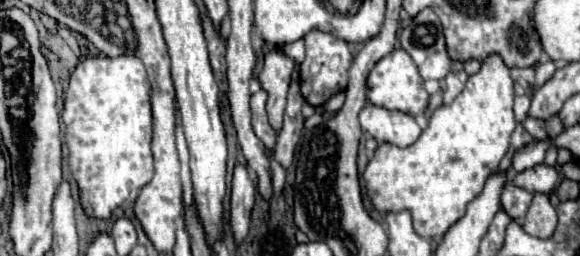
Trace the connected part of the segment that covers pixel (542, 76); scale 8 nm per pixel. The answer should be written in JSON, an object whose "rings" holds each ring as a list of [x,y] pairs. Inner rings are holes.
{"rings":[[[546,61],[546,63],[540,63],[538,69],[536,69],[536,79],[534,79],[534,85],[530,87],[532,91],[540,89],[548,79],[552,79],[552,75],[556,73],[556,65],[552,61]]]}

